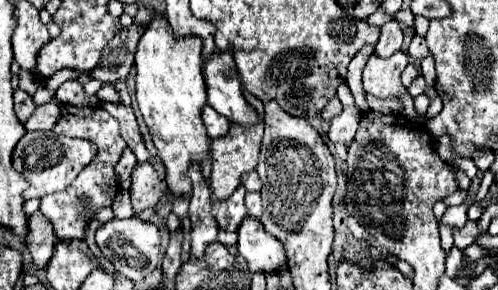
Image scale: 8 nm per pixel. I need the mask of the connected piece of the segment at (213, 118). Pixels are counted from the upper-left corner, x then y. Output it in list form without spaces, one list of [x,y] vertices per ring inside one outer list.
[[[209,104],[201,110],[201,118],[207,126],[207,134],[211,138],[217,138],[217,136],[223,136],[227,130],[229,130],[229,120],[225,116],[219,116]]]

